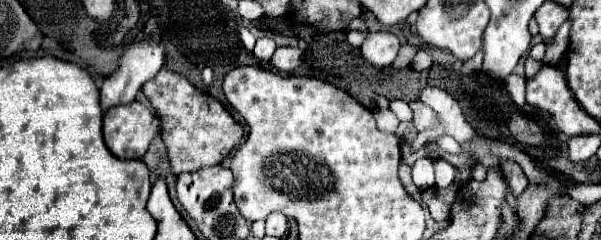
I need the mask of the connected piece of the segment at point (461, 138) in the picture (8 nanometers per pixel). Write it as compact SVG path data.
M423 87L419 91L419 99L437 113L437 119L439 123L427 131L421 131L419 137L413 142L412 149L415 151L419 147L423 146L427 141L433 141L433 139L439 139L443 135L451 135L457 143L469 143L477 133L475 129L467 123L467 119L463 117L463 111L459 107L459 103L449 95L445 93L443 89L437 89L437 87Z

